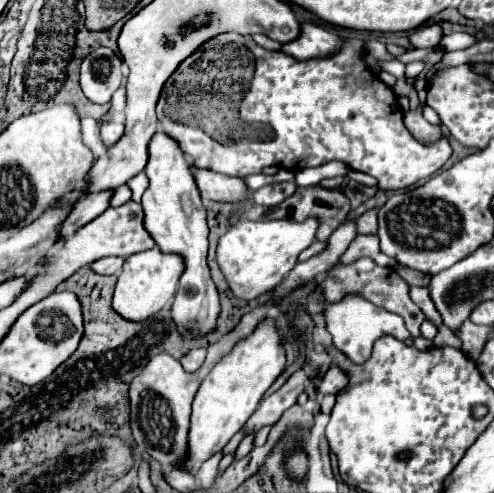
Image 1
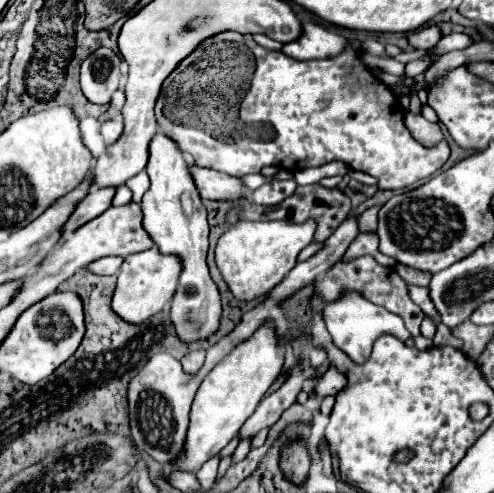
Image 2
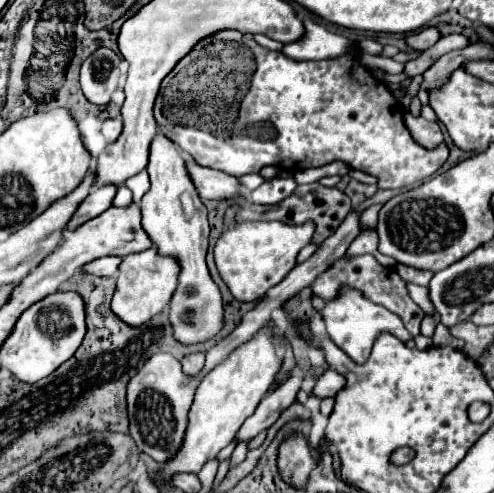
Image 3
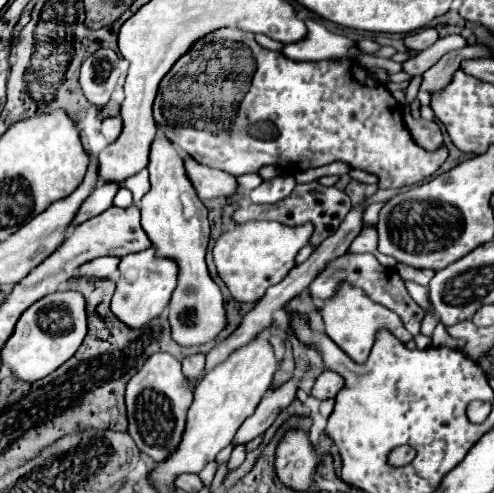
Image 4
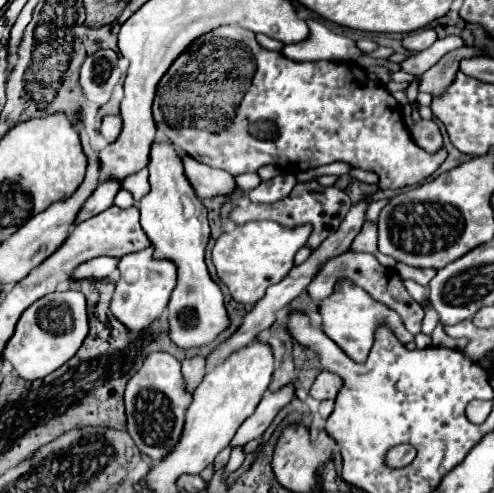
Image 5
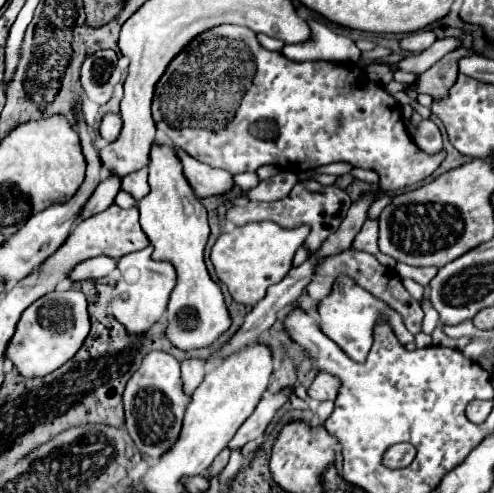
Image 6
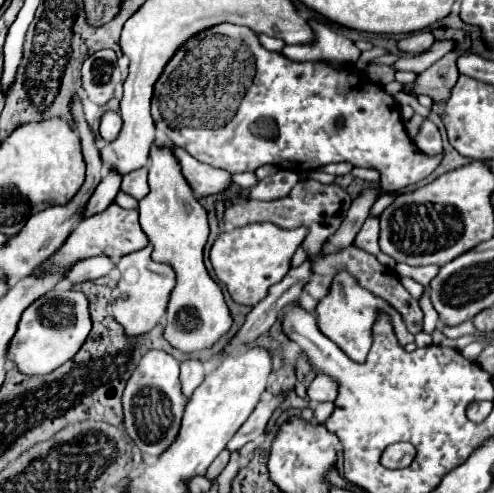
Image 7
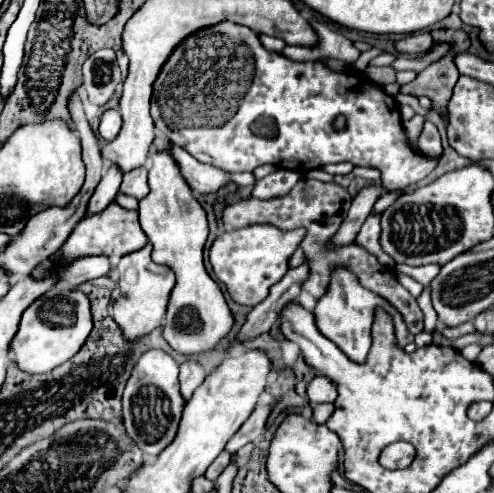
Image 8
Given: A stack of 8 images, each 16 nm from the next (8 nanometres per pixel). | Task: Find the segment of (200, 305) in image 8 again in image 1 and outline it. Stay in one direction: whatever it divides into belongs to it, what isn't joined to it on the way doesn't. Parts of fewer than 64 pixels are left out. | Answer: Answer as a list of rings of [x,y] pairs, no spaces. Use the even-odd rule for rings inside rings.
[[[158,132],[148,146],[148,164],[144,168],[150,186],[142,196],[144,226],[156,240],[162,252],[174,252],[184,256],[186,270],[180,278],[180,288],[172,304],[172,318],[182,336],[204,336],[216,328],[216,318],[220,314],[220,302],[216,286],[210,278],[206,264],[208,254],[208,226],[206,210],[192,176],[192,166],[186,160],[184,150],[168,134]]]

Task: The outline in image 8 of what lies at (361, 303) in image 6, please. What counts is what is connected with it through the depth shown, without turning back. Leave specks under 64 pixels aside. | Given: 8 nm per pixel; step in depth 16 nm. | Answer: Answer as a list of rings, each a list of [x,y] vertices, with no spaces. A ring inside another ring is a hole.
[[[336,270],[332,274],[332,280],[330,280],[330,288],[326,292],[326,296],[322,296],[322,300],[318,300],[316,308],[314,308],[314,314],[316,314],[316,326],[318,330],[330,338],[350,360],[354,362],[364,362],[366,356],[368,356],[368,350],[372,346],[372,334],[370,334],[370,328],[372,328],[372,322],[374,322],[374,314],[376,314],[376,308],[384,308],[392,320],[394,320],[394,334],[396,334],[396,340],[398,344],[402,344],[402,348],[410,342],[414,342],[414,336],[408,332],[400,312],[396,308],[392,308],[384,298],[376,296],[374,292],[368,292],[364,286],[360,286],[360,282],[356,280],[356,276],[352,276],[348,270]]]

